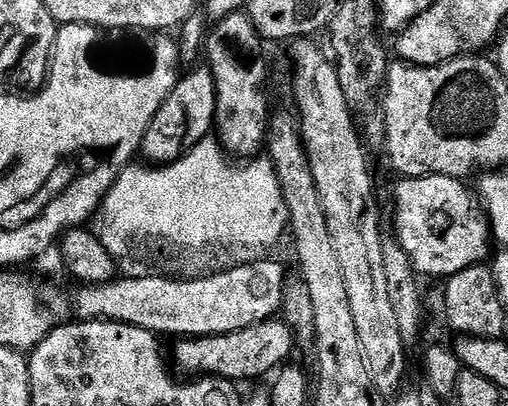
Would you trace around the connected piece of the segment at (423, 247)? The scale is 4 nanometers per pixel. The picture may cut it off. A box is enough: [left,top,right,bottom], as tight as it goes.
[393,173,491,279]

